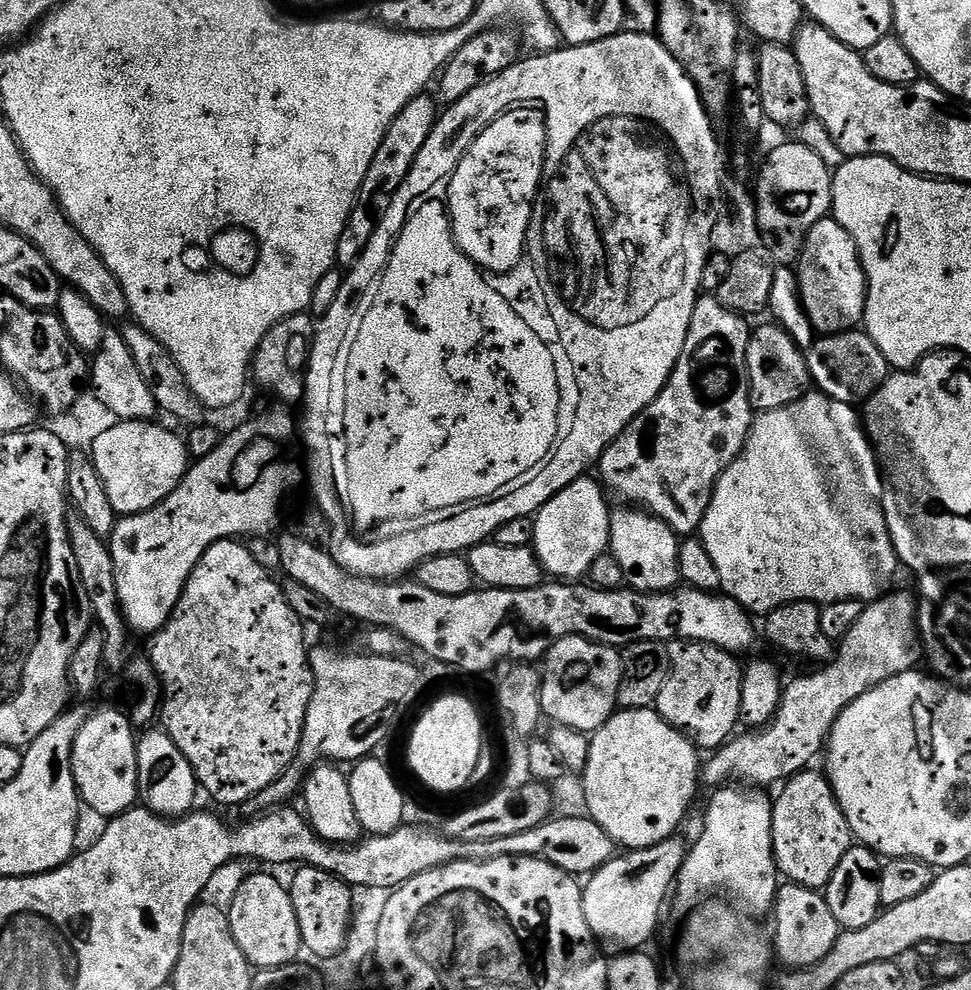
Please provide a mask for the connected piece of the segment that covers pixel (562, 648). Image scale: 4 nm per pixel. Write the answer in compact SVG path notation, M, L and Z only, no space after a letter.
M568 636L552 645L543 657L540 701L547 719L576 732L597 732L617 711L618 686L622 682L620 652L607 644L596 644L584 636Z

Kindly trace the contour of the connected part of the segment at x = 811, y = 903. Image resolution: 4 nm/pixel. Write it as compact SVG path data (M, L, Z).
M791 882L781 883L776 889L774 917L776 916L776 936L774 932L774 956L788 970L809 968L814 962L822 962L830 950L834 950L834 942L838 942L841 926L838 918L826 902L823 891L807 888Z

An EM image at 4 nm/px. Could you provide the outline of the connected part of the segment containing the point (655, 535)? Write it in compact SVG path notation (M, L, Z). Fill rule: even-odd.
M620 506L609 522L610 555L622 566L624 584L636 592L671 592L681 583L678 570L680 540L672 527L647 510Z

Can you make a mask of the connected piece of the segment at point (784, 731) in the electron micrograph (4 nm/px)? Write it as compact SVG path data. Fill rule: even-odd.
M889 591L887 594L880 596L877 600L865 603L862 615L858 617L858 622L854 622L854 626L850 626L850 634L846 634L838 641L838 647L835 649L834 655L831 660L827 661L817 672L812 672L809 676L800 676L793 684L789 683L784 689L784 694L780 698L780 705L776 711L776 716L769 724L764 725L763 728L745 731L745 736L737 735L735 738L728 741L722 748L715 749L711 753L712 761L705 763L702 768L702 780L705 785L709 784L709 789L715 790L721 786L727 785L729 782L736 782L741 776L741 781L747 782L752 786L768 786L764 784L776 784L787 782L792 779L798 772L805 771L809 767L808 764L816 755L825 751L828 743L828 735L834 726L834 722L838 718L838 714L842 714L842 710L846 710L846 706L850 706L850 702L854 702L858 698L862 698L862 694L866 694L870 690L874 690L874 686L882 686L882 682L890 682L890 678L898 678L898 674L906 674L913 670L919 669L922 664L922 657L924 656L924 646L920 642L920 626L918 623L918 600L915 595L912 596L908 592L895 592Z

